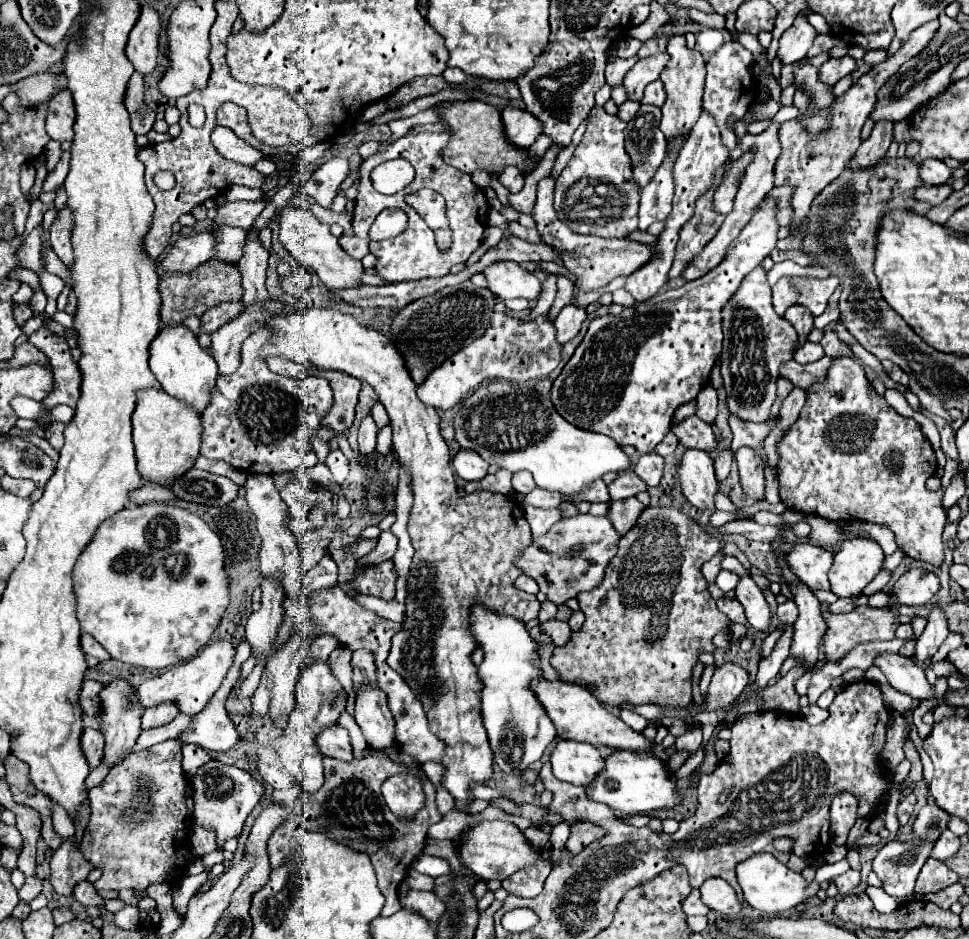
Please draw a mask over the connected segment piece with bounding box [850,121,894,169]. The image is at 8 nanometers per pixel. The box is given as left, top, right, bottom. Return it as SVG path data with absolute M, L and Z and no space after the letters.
M878 121L872 129L872 135L862 141L862 145L858 147L850 167L872 167L876 165L888 151L890 143L892 143L892 129L894 129L894 121Z

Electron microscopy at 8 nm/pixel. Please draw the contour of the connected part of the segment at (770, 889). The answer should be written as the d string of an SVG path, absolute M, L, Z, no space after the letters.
M758 853L758 855L752 855L750 859L744 859L744 861L740 861L736 865L736 877L738 877L738 883L740 883L742 891L744 891L744 897L746 897L748 905L752 905L754 909L758 909L758 911L762 911L766 915L776 915L776 913L788 911L788 909L800 905L802 901L806 901L808 897L816 895L816 891L820 889L821 881L831 880L836 876L844 874L849 869L850 865L846 859L832 865L826 864L825 867L819 868L812 883L806 883L800 873L790 871L774 855Z

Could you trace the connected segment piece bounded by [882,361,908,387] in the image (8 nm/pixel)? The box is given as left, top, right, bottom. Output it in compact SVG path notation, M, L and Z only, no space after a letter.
M882 361L882 365L884 365L884 369L886 369L886 373L892 377L892 381L896 381L898 385L908 385L908 375L900 369L900 367L896 367L892 361Z

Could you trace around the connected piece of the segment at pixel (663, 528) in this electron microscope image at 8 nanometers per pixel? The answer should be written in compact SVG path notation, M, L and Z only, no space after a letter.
M648 507L640 523L620 539L620 551L608 565L604 583L592 591L580 593L576 599L586 615L580 631L572 633L572 641L556 647L550 665L558 671L560 681L588 689L600 703L618 707L622 703L644 705L658 703L662 707L686 707L692 701L692 667L698 651L714 651L712 637L722 629L732 631L731 644L746 637L746 627L736 625L718 611L716 601L706 589L700 573L704 561L718 553L716 537L704 533L696 521L678 509Z

